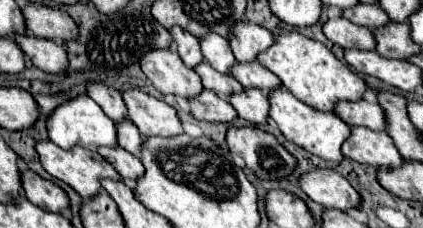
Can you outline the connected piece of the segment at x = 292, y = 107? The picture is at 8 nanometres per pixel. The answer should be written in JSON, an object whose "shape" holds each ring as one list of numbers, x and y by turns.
{"shape":[[287,88,271,92,269,102,271,102,269,116,271,116,271,120,275,120,277,128,283,132,283,136,289,142,305,148,313,156,319,156,319,158,323,158,327,162,337,162,339,164,341,160,345,160,345,156,341,152,341,146,349,138,351,128,341,118,337,118,337,114,333,114,333,112,317,112,317,110,309,108,307,104,297,100]]}

